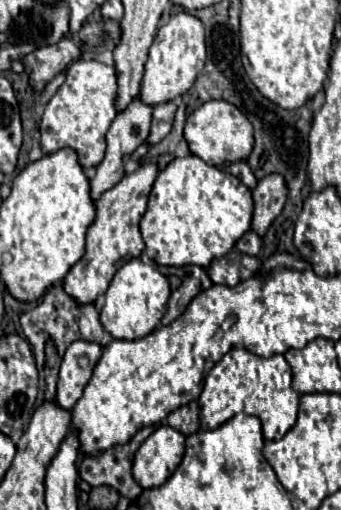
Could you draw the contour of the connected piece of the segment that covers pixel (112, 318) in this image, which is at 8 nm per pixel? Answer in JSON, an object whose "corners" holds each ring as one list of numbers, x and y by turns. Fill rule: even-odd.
{"corners":[[140,258,128,260,112,278,106,294,104,306,100,310,100,322,104,330,112,338,120,340,136,340,148,336,154,328,160,326,160,320,166,312,166,304,170,298,168,278,162,276,156,268,144,264]]}

